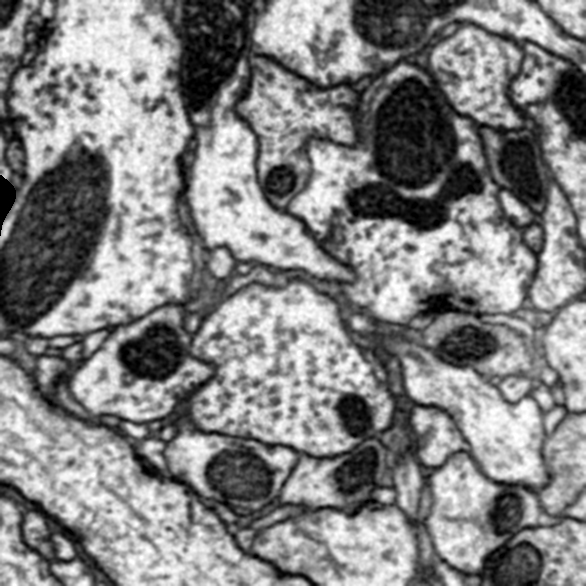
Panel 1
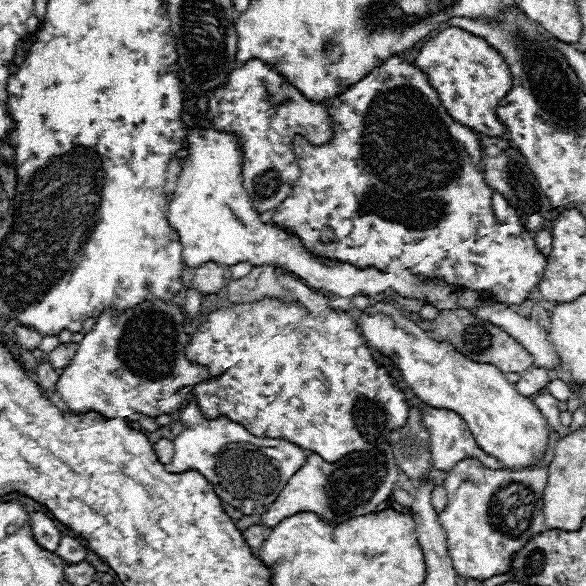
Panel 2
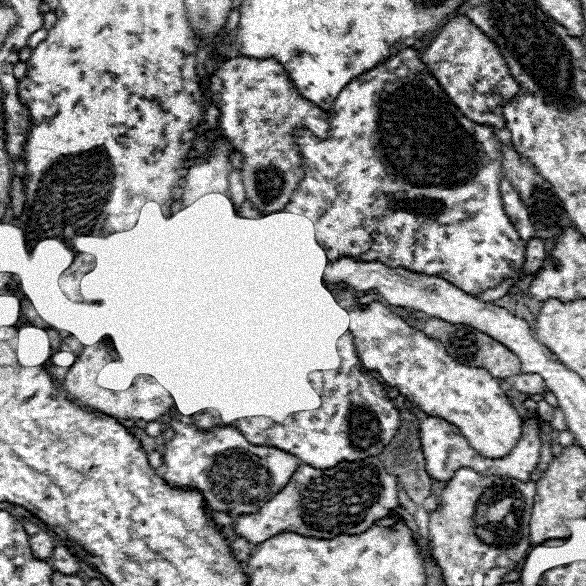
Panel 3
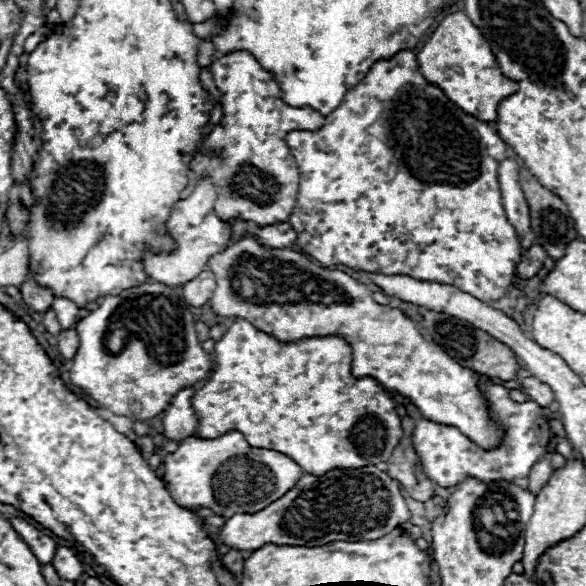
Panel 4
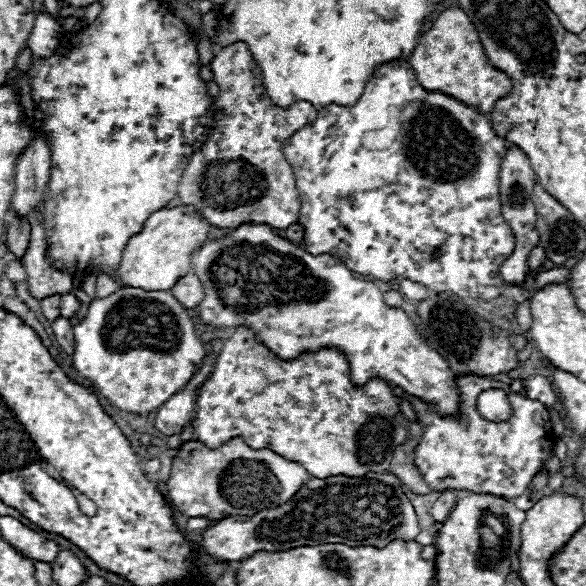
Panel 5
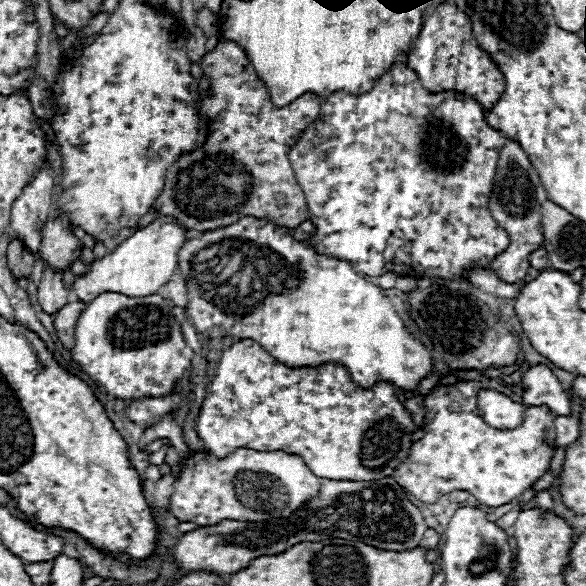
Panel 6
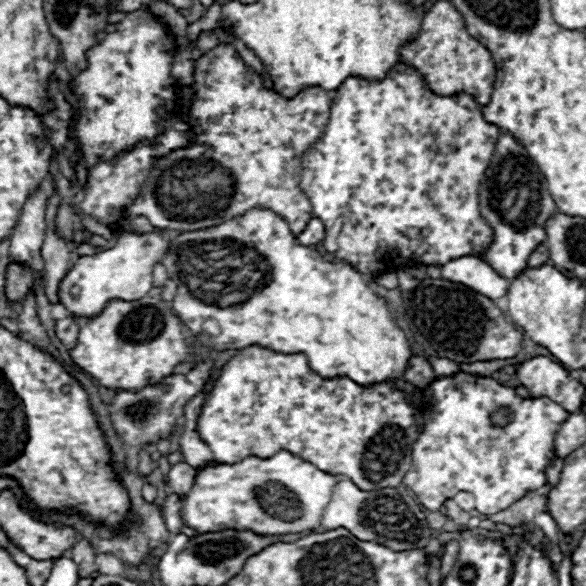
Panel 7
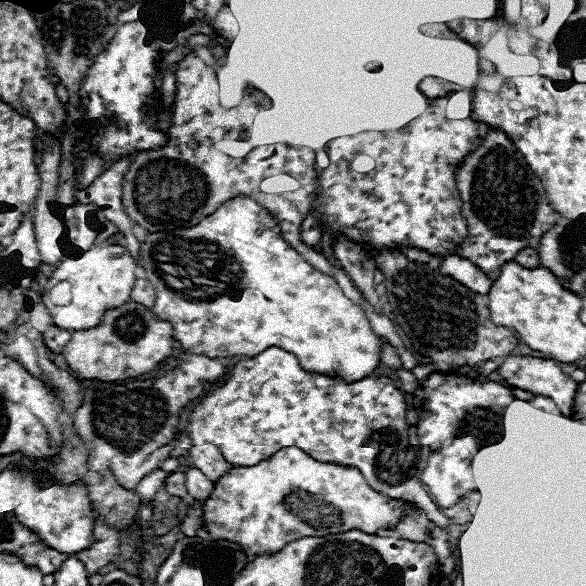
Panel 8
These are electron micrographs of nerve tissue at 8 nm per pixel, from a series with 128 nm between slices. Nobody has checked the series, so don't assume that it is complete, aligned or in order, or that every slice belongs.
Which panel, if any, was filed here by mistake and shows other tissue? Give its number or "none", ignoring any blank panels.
none

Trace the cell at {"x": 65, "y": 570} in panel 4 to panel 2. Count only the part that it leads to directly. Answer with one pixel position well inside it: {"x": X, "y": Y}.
{"x": 70, "y": 549}

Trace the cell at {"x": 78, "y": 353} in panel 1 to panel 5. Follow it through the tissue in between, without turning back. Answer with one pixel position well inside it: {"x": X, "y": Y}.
{"x": 62, "y": 330}

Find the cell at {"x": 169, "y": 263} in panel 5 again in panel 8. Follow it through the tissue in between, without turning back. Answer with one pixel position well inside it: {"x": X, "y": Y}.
{"x": 103, "y": 278}

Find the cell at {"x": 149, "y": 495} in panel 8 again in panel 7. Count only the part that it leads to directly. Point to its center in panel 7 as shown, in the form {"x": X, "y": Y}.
{"x": 146, "y": 466}

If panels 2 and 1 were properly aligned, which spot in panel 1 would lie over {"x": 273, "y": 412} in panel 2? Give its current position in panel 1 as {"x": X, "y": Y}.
{"x": 264, "y": 416}

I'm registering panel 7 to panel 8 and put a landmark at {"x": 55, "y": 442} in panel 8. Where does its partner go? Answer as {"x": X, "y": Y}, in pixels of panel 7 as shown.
{"x": 65, "y": 440}

